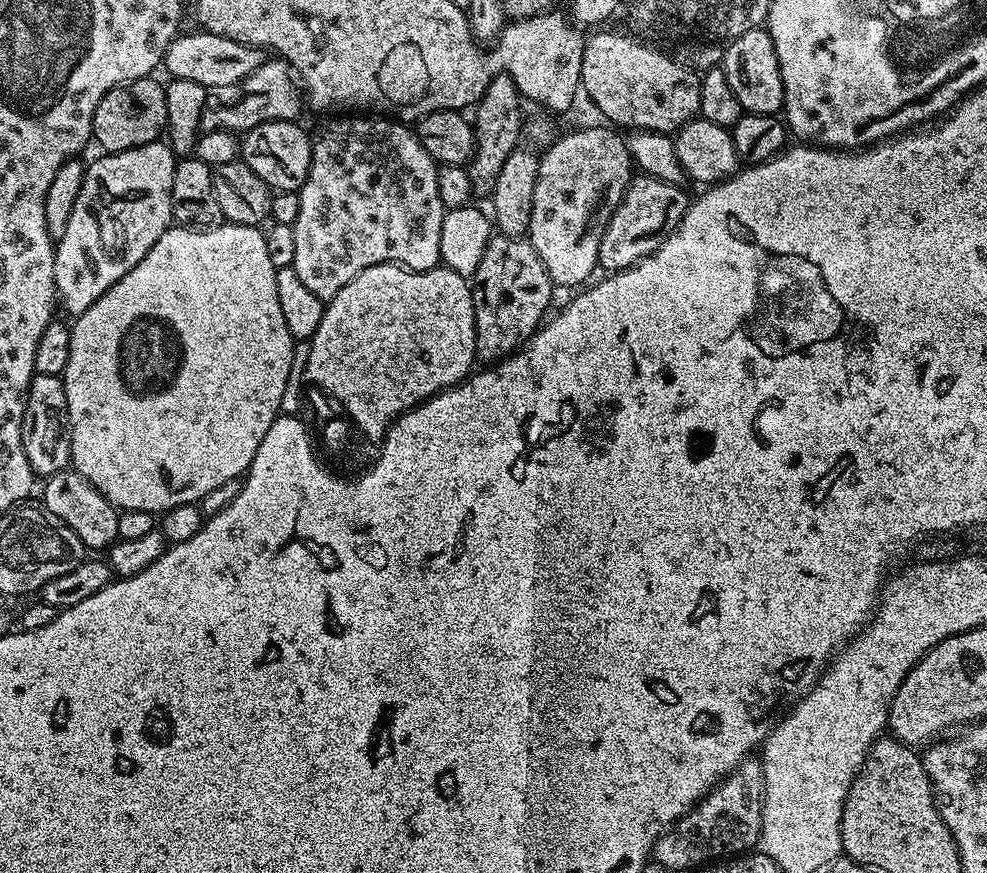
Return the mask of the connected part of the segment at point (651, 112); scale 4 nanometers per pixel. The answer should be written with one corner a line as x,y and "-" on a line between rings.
608,30
593,31
589,35
593,36
585,44
583,41
582,51
578,56
578,80
582,85
582,92
592,99
593,106
608,119
605,121
624,130
675,134
683,124
699,117
700,76
687,63
679,64
678,61
671,60
666,53
659,52
648,44
639,44
620,32
604,31

